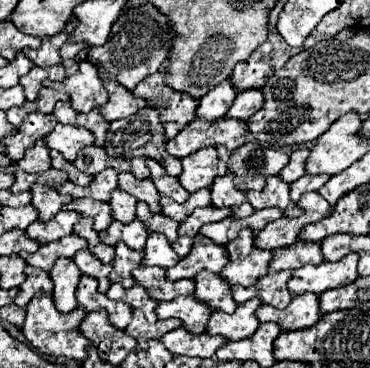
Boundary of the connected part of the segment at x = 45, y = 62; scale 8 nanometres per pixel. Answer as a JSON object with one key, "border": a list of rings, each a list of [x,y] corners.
{"border":[[[71,18],[65,26],[63,32],[55,34],[55,36],[49,36],[49,38],[43,38],[43,44],[41,48],[33,50],[33,48],[25,48],[23,54],[35,64],[35,66],[41,66],[41,68],[49,68],[53,64],[59,64],[61,62],[61,56],[59,56],[59,48],[67,42],[69,34],[75,30],[75,18]]]}

